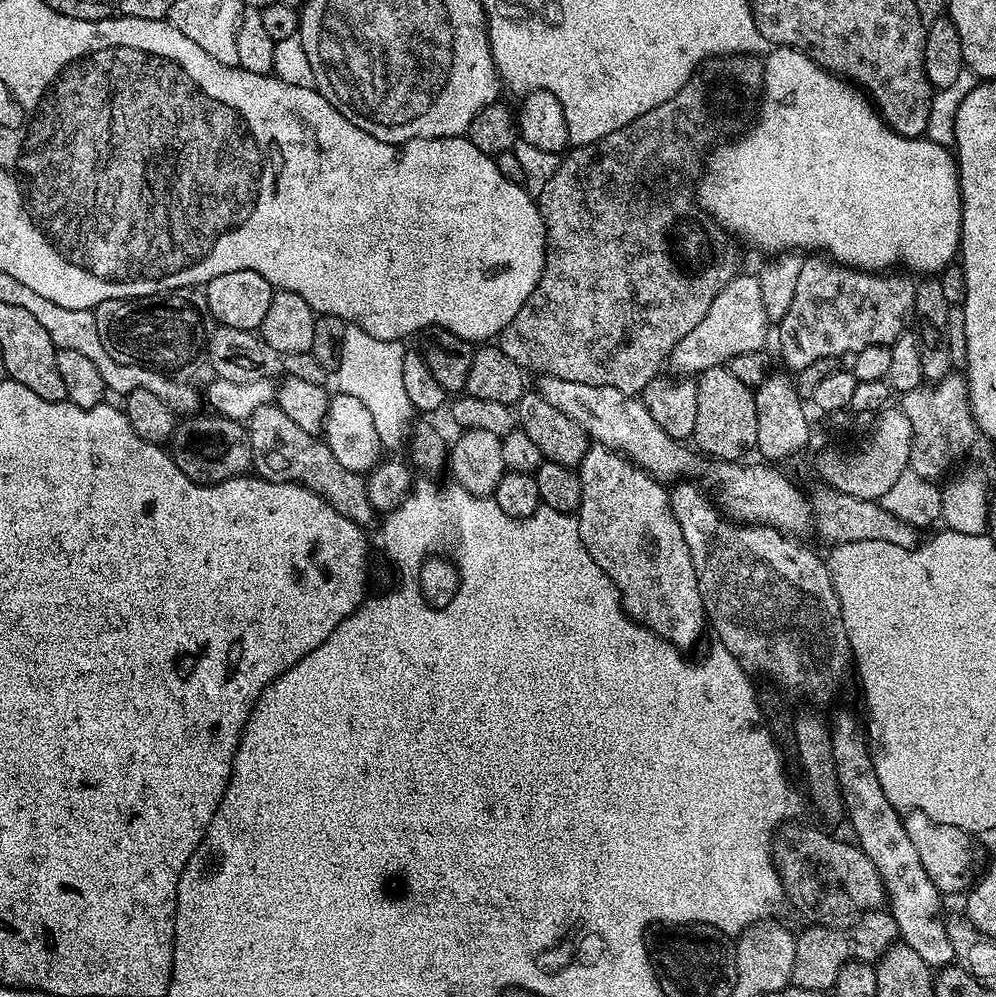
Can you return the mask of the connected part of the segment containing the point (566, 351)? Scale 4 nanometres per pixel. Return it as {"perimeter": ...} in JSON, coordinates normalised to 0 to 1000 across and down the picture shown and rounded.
{"perimeter":[[[727,60],[727,64],[715,64],[715,68],[711,68],[711,72],[703,76],[703,80],[699,80],[699,84],[691,84],[691,88],[683,92],[683,100],[675,100],[675,104],[667,104],[667,108],[659,108],[659,112],[651,112],[647,120],[639,120],[635,128],[627,128],[627,132],[618,132],[618,136],[609,135],[608,146],[602,146],[601,142],[592,142],[575,147],[565,157],[567,160],[559,166],[558,174],[543,187],[542,197],[540,193],[540,208],[542,218],[546,220],[546,270],[540,287],[534,292],[532,299],[528,299],[524,311],[520,311],[516,319],[512,319],[512,323],[502,332],[500,338],[500,348],[504,351],[504,355],[508,355],[508,359],[516,359],[521,369],[531,374],[538,373],[537,375],[542,377],[568,379],[568,383],[588,383],[588,387],[616,387],[616,391],[624,391],[624,395],[630,397],[646,394],[647,388],[659,377],[664,376],[665,370],[671,364],[671,356],[685,343],[685,339],[689,339],[689,335],[693,335],[693,331],[697,331],[697,327],[701,327],[701,323],[705,323],[705,319],[709,319],[709,311],[713,311],[717,299],[721,299],[721,295],[725,295],[727,288],[744,272],[743,253],[739,250],[740,242],[723,228],[702,204],[694,200],[691,202],[687,197],[658,201],[657,198],[650,197],[646,193],[647,184],[662,169],[667,173],[679,173],[682,169],[691,169],[694,164],[702,162],[703,155],[705,160],[708,153],[716,147],[720,139],[715,135],[715,120],[719,120],[719,92],[727,92],[727,88],[731,88],[731,80],[739,80],[743,88],[747,88],[747,84],[755,84],[755,88],[762,93],[767,87],[765,60]]]}

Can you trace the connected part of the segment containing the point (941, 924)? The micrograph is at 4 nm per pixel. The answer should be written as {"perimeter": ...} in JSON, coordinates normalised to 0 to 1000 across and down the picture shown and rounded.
{"perimeter":[[[845,712],[834,721],[835,754],[837,754],[840,782],[845,810],[850,814],[857,832],[860,850],[864,851],[873,865],[878,865],[887,883],[892,900],[892,914],[899,923],[901,938],[905,944],[925,958],[932,970],[942,973],[959,964],[951,924],[945,919],[946,896],[938,889],[918,845],[914,843],[903,811],[890,800],[878,772],[874,749],[870,735],[860,720],[851,712]]]}

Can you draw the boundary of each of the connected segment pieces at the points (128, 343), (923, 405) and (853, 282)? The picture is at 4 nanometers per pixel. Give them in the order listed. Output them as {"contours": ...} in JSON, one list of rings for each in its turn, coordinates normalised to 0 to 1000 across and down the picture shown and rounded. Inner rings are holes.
{"contours":[[[[196,288],[178,289],[156,297],[134,297],[132,301],[107,301],[94,312],[98,323],[98,339],[102,339],[102,347],[106,347],[110,359],[166,375],[177,375],[180,369],[191,368],[200,357],[202,360],[209,352],[209,340],[212,339],[215,328],[209,301],[204,292]]],[[[953,375],[945,381],[907,394],[902,409],[914,421],[917,432],[913,466],[915,472],[937,483],[943,482],[947,473],[955,474],[956,465],[963,466],[982,438],[980,420],[972,402],[972,382],[967,376]]],[[[815,255],[808,260],[805,267],[805,275],[801,275],[801,287],[797,290],[797,300],[793,303],[793,311],[789,311],[787,317],[782,318],[783,325],[783,357],[787,360],[786,368],[794,371],[796,374],[809,371],[809,367],[821,363],[825,359],[833,359],[838,362],[842,357],[848,359],[854,358],[861,351],[869,351],[869,347],[882,347],[883,345],[891,345],[893,347],[910,332],[913,332],[914,326],[919,322],[918,315],[918,291],[920,290],[920,281],[915,276],[907,275],[903,277],[903,272],[896,271],[889,275],[887,272],[864,273],[861,269],[850,269],[847,265],[840,265],[838,261],[826,256]]]]}

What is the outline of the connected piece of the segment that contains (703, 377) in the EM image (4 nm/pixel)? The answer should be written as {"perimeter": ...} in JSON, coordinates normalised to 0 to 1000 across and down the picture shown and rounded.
{"perimeter":[[[724,367],[704,373],[699,381],[701,391],[701,423],[698,436],[711,441],[711,453],[723,463],[743,463],[752,452],[758,450],[761,443],[761,415],[759,398],[750,385],[741,383],[730,368]]]}

